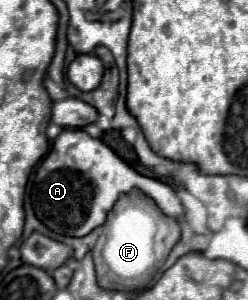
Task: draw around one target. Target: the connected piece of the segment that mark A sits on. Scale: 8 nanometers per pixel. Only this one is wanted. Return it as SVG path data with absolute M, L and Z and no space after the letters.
M63 129L55 137L49 155L37 167L33 179L33 209L51 231L83 237L105 223L107 213L113 209L121 193L131 193L135 187L151 197L167 217L177 221L183 219L185 207L169 185L139 175L101 139L93 139L83 129Z

